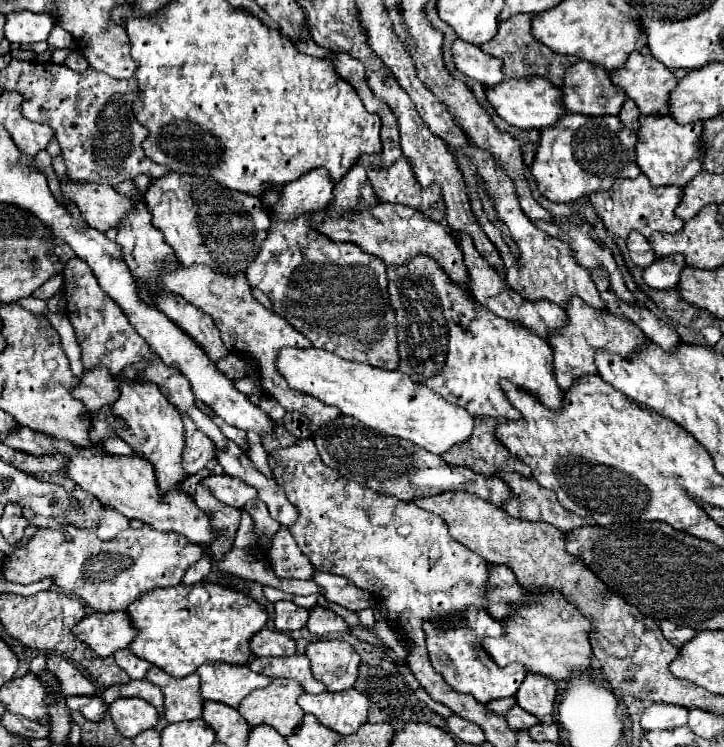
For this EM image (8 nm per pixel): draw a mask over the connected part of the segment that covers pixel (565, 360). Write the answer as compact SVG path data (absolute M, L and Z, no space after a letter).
M580 298L570 300L566 314L570 320L568 326L562 328L558 334L550 334L550 340L548 340L548 344L554 350L556 382L564 392L568 392L568 388L576 382L576 378L592 376L592 374L598 376L598 368L594 364L594 356L598 350L616 352L622 358L626 358L648 346L648 338L644 338L640 328L636 328L632 322L608 312L596 312L594 308L584 304Z

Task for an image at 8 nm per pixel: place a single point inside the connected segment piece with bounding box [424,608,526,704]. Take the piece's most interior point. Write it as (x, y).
(457, 653)

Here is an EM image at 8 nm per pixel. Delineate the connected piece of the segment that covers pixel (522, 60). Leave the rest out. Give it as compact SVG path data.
M516 14L510 20L502 22L498 26L496 36L482 44L482 52L496 56L502 60L502 72L506 78L526 78L526 76L542 76L546 80L550 80L554 86L562 86L564 84L564 72L570 68L570 64L574 64L578 58L576 56L562 56L552 52L550 48L546 48L544 44L536 42L530 34L530 20L532 14Z

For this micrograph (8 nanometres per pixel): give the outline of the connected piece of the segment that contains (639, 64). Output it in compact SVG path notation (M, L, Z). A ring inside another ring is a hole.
M632 52L622 68L610 72L610 80L612 80L614 86L622 88L628 98L632 98L636 102L640 114L644 114L644 116L648 116L648 114L668 114L668 94L674 90L676 78L668 68L664 68L664 64L660 64L650 54Z

